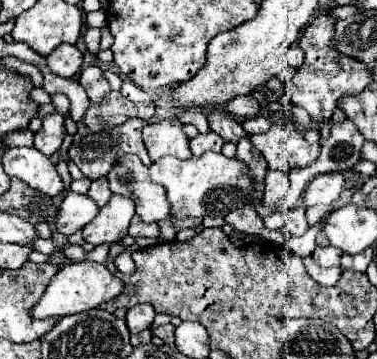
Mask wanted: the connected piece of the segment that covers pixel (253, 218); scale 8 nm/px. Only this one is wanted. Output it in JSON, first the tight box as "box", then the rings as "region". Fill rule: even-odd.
{"box":[224,208,286,244],"region":[[[240,208],[240,212],[230,212],[226,218],[224,218],[228,224],[232,224],[232,228],[236,232],[242,232],[242,234],[258,234],[270,242],[276,242],[276,244],[282,244],[286,238],[284,236],[278,236],[280,232],[270,232],[264,228],[262,224],[262,218],[256,214],[256,208]]]}

